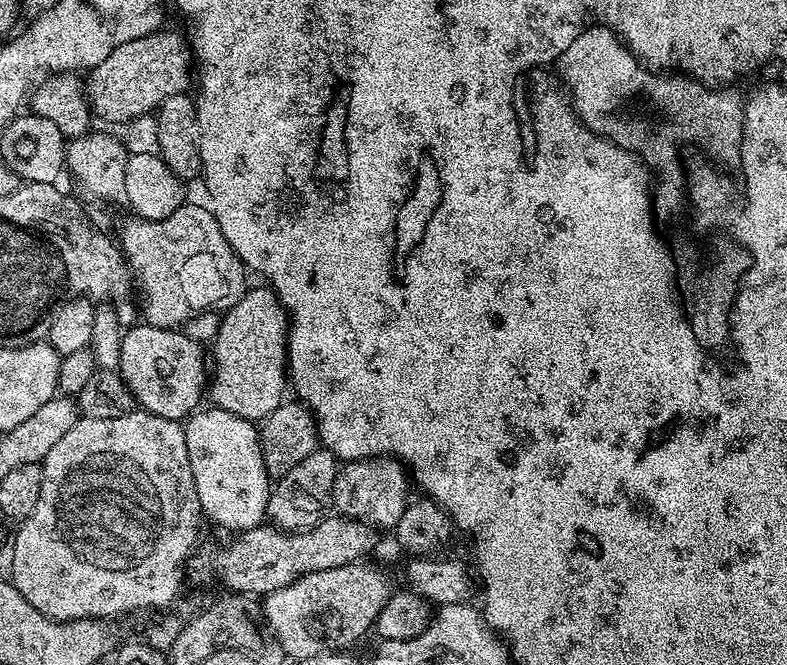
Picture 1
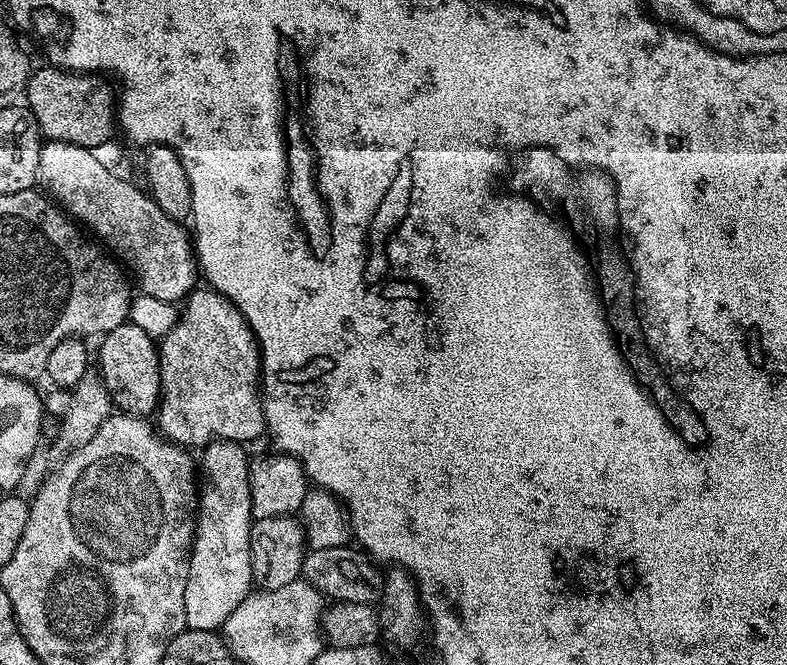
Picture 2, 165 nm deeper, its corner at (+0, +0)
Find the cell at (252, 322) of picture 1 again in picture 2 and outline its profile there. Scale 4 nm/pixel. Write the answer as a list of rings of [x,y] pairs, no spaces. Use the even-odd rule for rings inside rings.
[[[207,286],[189,292],[183,301],[176,325],[159,341],[158,355],[160,398],[154,420],[165,440],[179,444],[185,450],[193,450],[211,440],[256,440],[260,435],[265,435],[260,346],[256,343],[252,328],[244,320],[244,315],[223,294]]]

